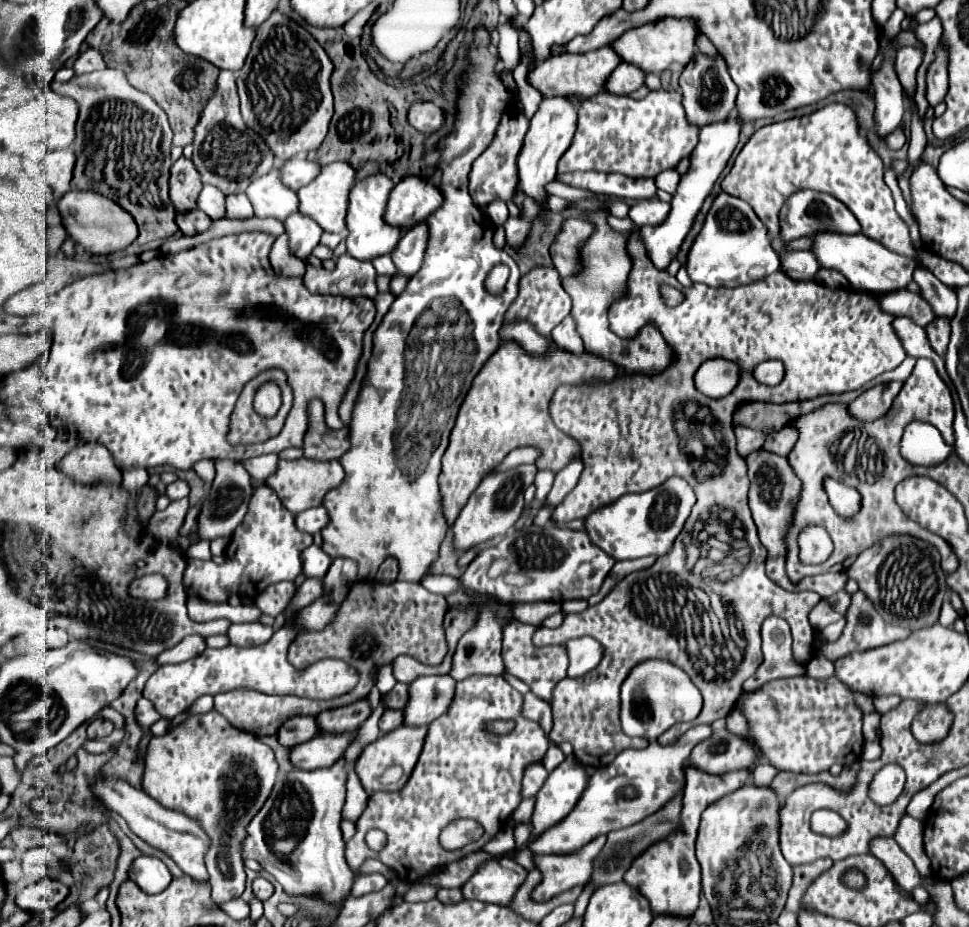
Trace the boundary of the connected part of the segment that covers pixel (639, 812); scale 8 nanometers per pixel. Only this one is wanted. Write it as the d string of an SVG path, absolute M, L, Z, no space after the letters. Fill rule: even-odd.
M689 729L673 745L663 747L659 743L651 743L645 749L623 749L611 765L593 773L573 811L539 837L533 837L527 847L539 855L575 853L597 835L607 835L609 831L629 827L655 813L677 793L683 781L681 765L687 759L687 743L693 743L693 739L697 739L697 735L691 735Z

